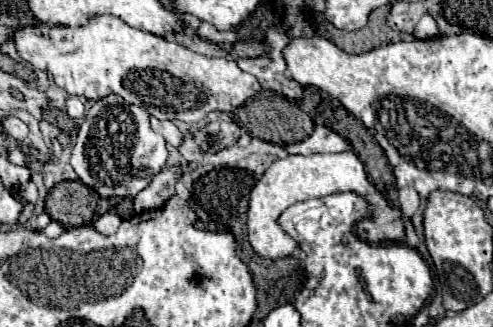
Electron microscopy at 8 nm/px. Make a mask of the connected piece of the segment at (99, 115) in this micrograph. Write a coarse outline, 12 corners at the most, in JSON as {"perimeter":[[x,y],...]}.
{"perimeter":[[106,96],[70,164],[102,198],[134,198],[168,158],[148,112]]}

